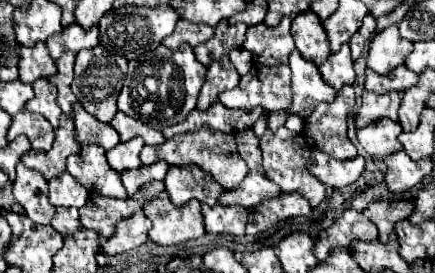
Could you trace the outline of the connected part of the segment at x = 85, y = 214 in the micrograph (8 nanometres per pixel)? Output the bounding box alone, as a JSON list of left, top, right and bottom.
[80,182,164,238]

